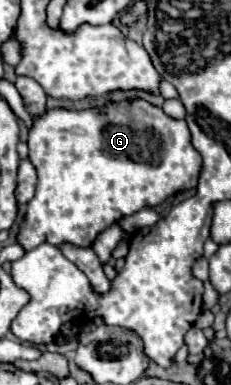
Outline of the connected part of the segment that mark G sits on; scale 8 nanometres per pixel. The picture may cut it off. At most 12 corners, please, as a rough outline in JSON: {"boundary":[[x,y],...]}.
{"boundary":[[141,98],[47,110],[17,234],[89,248],[193,190],[185,120]]}

